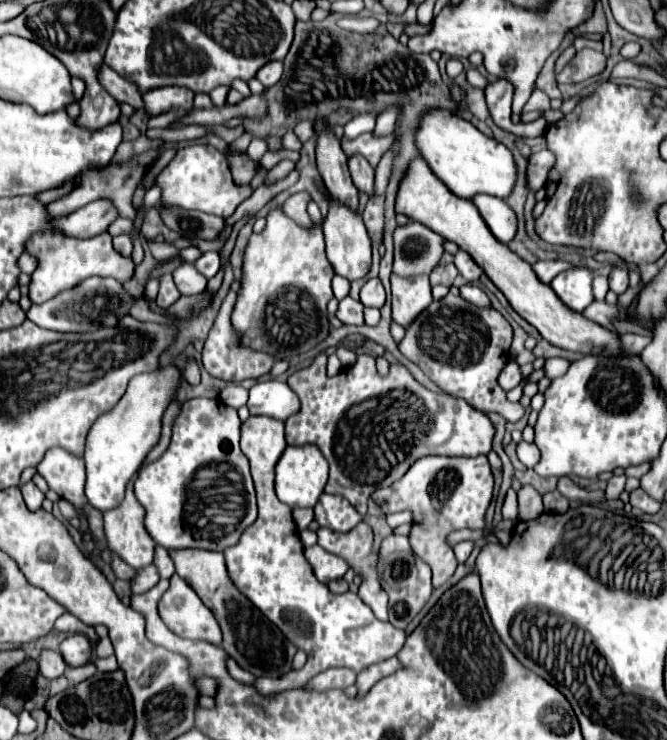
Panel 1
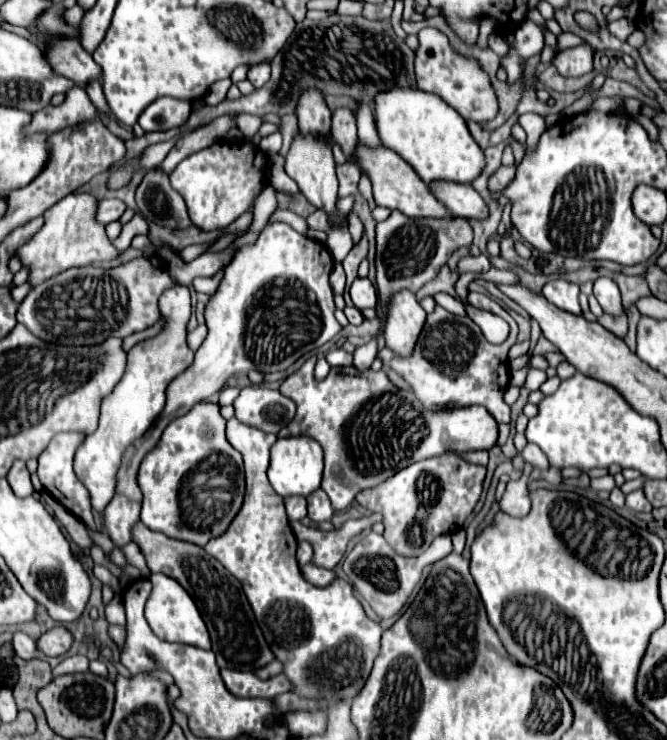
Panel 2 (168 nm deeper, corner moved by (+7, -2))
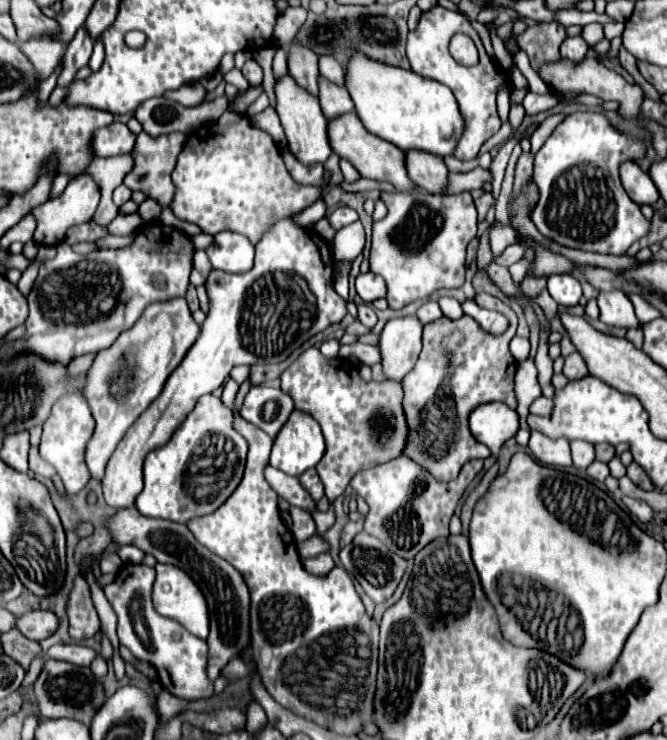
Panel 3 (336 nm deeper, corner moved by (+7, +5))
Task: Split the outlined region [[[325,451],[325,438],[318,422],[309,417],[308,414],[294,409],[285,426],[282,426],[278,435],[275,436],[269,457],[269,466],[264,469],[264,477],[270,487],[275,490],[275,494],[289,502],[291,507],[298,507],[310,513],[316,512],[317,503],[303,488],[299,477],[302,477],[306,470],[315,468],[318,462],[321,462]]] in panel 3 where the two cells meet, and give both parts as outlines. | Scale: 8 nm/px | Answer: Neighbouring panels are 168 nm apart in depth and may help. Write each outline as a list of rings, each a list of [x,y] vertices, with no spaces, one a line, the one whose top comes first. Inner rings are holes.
[[[294,409],[275,436],[269,465],[290,477],[299,478],[321,462],[325,451],[325,438],[318,422]]]
[[[270,465],[264,469],[264,477],[275,490],[275,494],[289,502],[291,507],[298,507],[310,513],[316,512],[317,503],[303,488],[299,478],[290,477]]]

